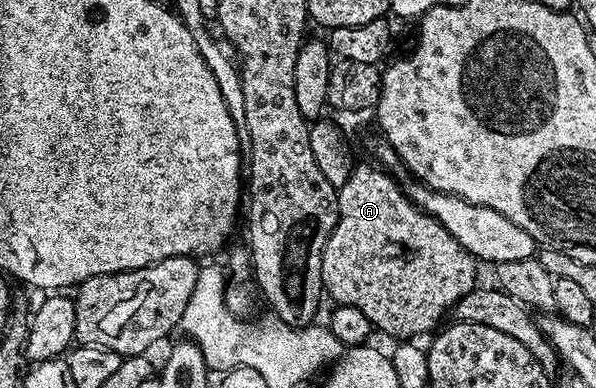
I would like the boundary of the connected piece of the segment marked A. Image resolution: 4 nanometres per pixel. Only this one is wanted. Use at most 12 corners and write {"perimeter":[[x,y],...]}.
{"perimeter":[[356,166],[323,290],[430,336],[477,260],[386,170]]}

